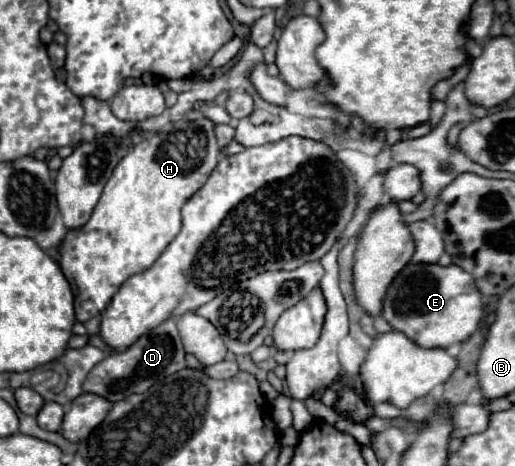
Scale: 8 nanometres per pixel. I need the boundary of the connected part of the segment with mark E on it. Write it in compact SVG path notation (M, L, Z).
M407 264L389 286L383 306L383 318L393 330L405 332L423 348L449 348L451 344L467 340L477 330L481 316L481 292L473 276L455 264Z

